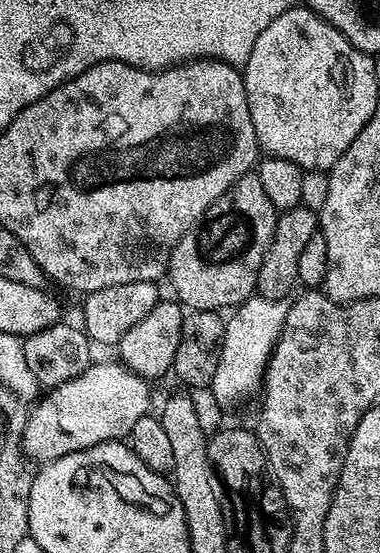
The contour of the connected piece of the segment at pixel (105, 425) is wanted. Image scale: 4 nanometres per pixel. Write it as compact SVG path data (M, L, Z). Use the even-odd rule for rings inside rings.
M122 362L114 363L92 363L77 378L50 389L47 397L28 411L23 435L23 455L28 461L39 460L44 465L101 442L130 437L137 418L152 411L152 385L130 372Z

